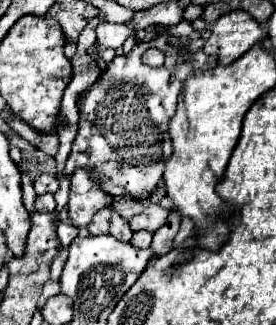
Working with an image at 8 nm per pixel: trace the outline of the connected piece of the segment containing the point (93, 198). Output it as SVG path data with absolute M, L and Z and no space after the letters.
M76 170L70 176L70 200L68 200L68 222L76 228L88 228L92 216L112 204L112 196L102 192L96 182L96 174L90 176L90 170Z

